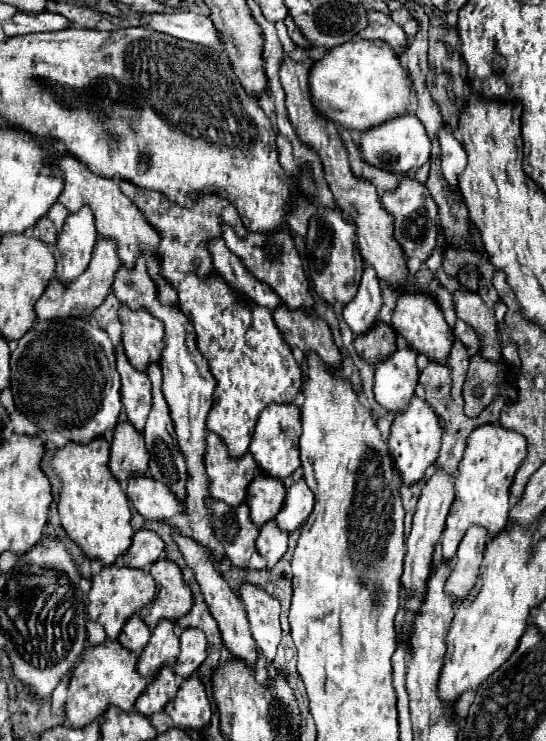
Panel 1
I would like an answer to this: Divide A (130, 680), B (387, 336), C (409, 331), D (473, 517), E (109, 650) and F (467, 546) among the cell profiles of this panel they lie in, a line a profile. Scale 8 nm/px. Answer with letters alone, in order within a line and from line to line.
A E
B
C
D
F

